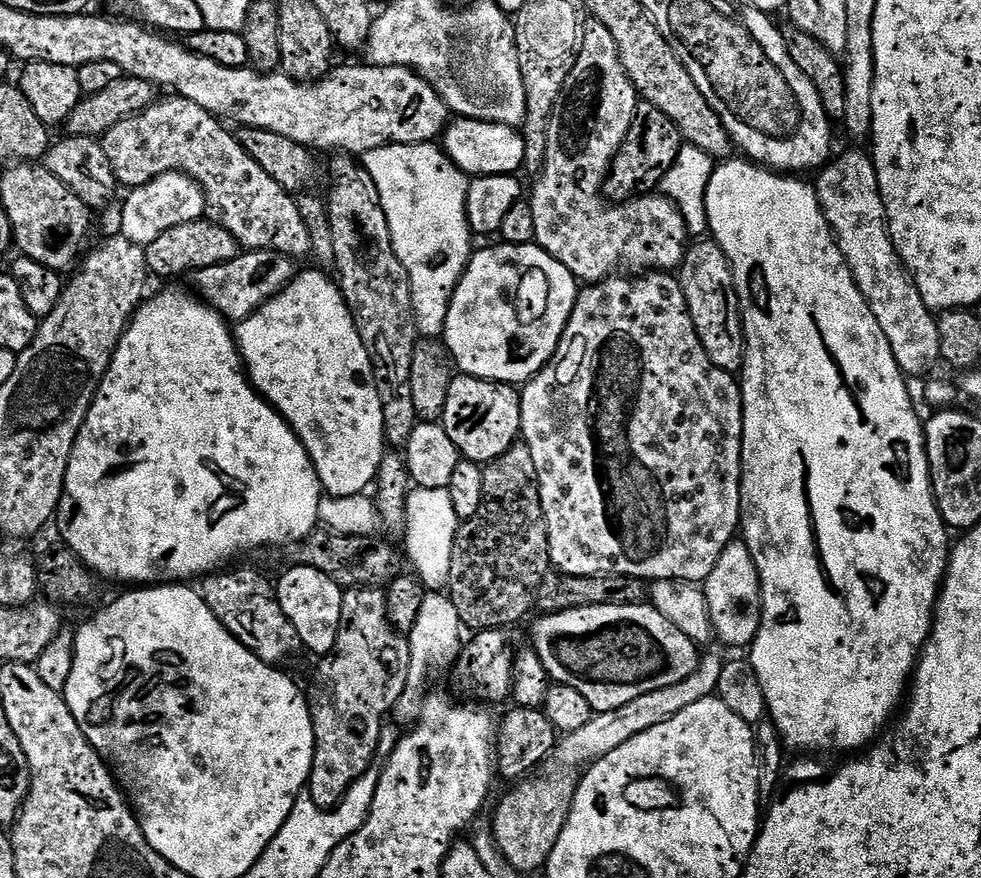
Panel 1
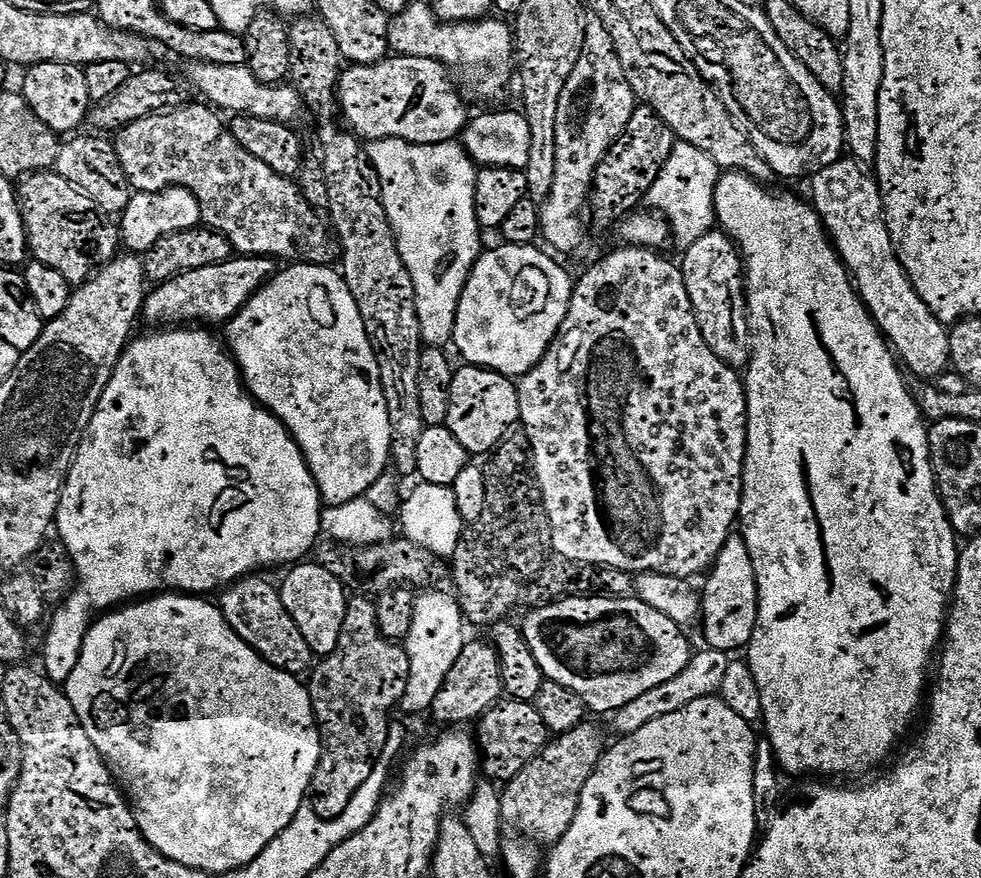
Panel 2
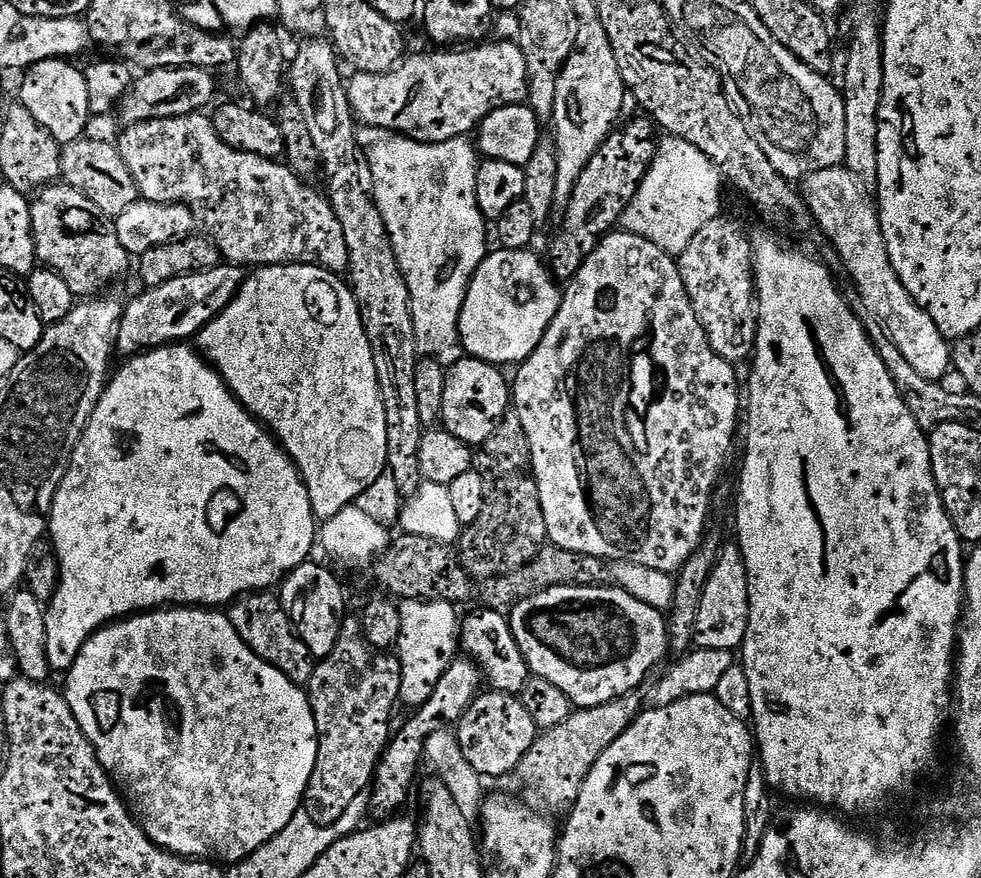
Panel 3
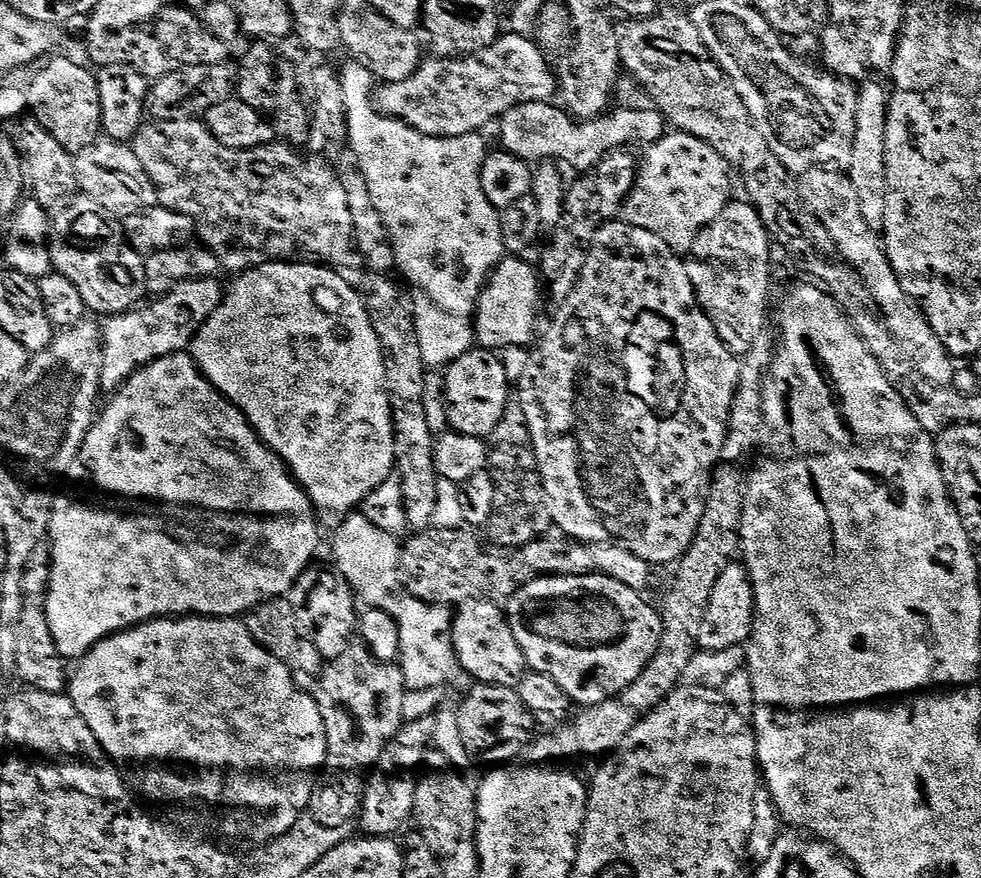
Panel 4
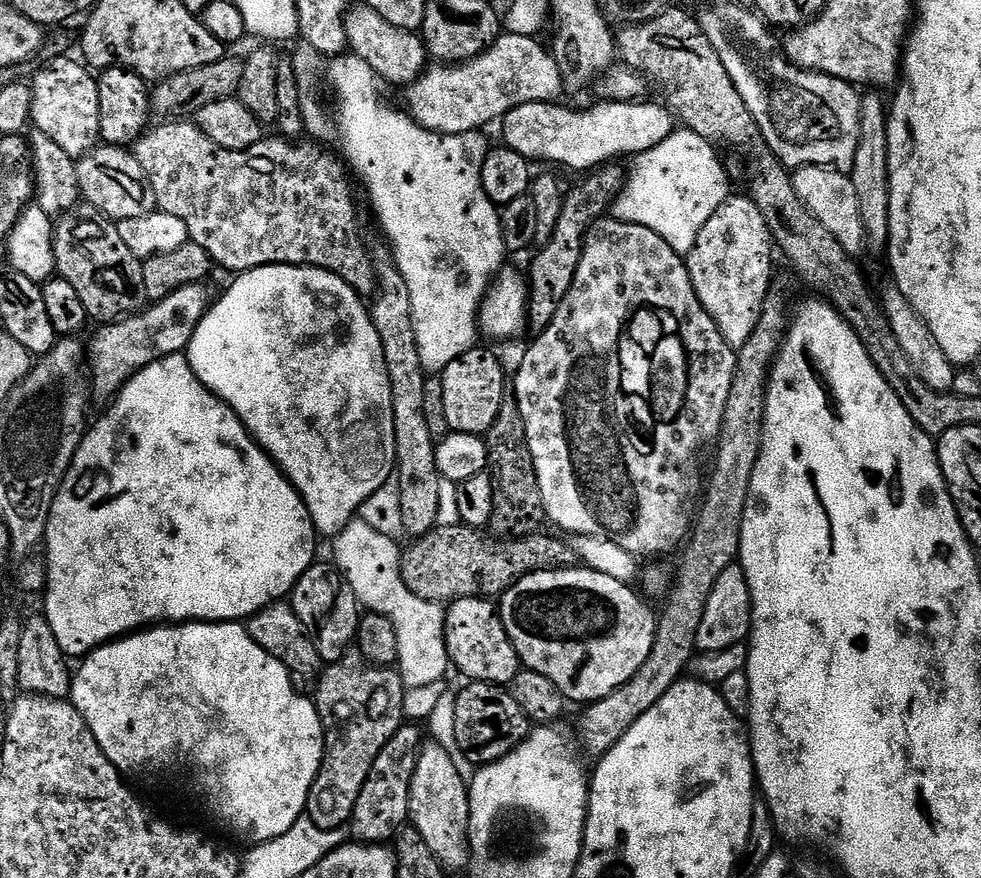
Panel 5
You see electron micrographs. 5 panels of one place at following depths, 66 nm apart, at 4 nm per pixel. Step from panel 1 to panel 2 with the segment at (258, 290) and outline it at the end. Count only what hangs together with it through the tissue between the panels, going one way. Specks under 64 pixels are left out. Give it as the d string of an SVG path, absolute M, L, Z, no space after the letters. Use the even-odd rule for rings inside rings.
M239 254L221 264L202 266L202 270L190 270L178 278L167 280L165 284L155 285L145 295L143 323L152 324L148 326L192 326L197 322L204 326L227 325L242 310L242 306L246 306L248 299L263 284L268 283L277 271L277 261L269 257Z

